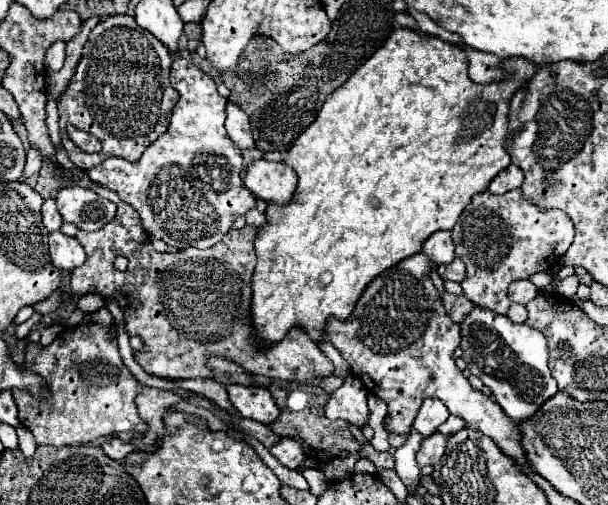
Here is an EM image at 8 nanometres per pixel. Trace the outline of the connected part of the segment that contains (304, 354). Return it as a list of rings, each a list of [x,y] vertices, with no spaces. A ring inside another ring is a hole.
[[[89,182],[89,188],[95,190],[99,196],[105,196],[117,206],[115,218],[103,226],[101,230],[95,232],[77,232],[77,240],[83,246],[87,260],[83,266],[75,268],[71,272],[71,290],[73,294],[79,294],[83,290],[95,288],[101,296],[113,298],[123,314],[125,314],[125,330],[129,336],[139,336],[143,340],[145,350],[135,352],[137,364],[151,376],[157,378],[167,378],[167,380],[185,380],[185,378],[195,378],[195,376],[207,376],[207,364],[203,358],[207,354],[219,354],[221,358],[231,358],[231,362],[239,362],[243,368],[247,368],[251,374],[267,376],[267,378],[279,378],[287,382],[309,382],[313,378],[327,378],[333,374],[333,362],[309,340],[309,336],[301,328],[293,328],[283,342],[279,342],[275,348],[271,346],[269,350],[259,350],[255,348],[255,342],[251,338],[253,328],[251,328],[251,274],[255,268],[255,248],[253,240],[257,234],[257,228],[245,226],[241,230],[231,230],[221,242],[207,250],[199,248],[189,248],[189,256],[185,252],[175,252],[175,254],[161,254],[157,252],[151,242],[147,232],[143,230],[139,222],[139,214],[131,210],[125,202],[119,202],[119,196],[101,184]],[[117,256],[125,256],[129,266],[125,272],[119,272],[113,266],[113,260]]]

